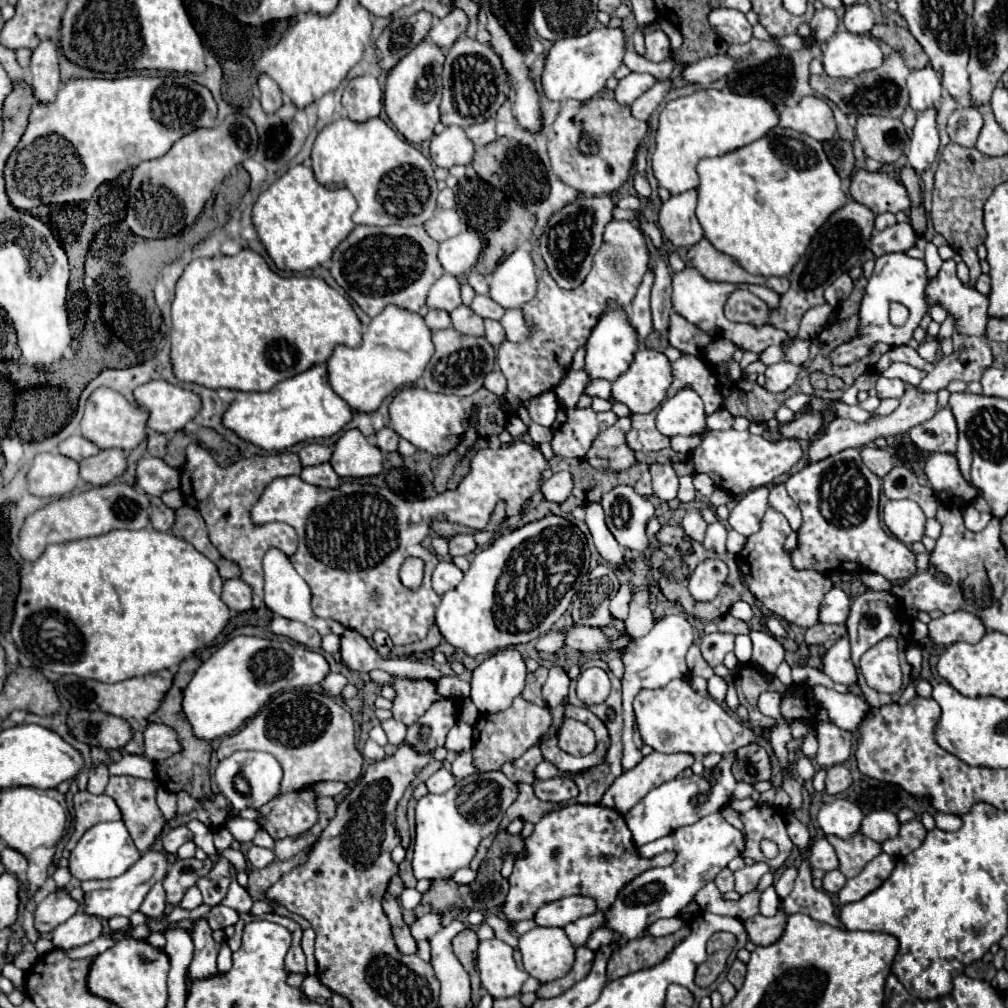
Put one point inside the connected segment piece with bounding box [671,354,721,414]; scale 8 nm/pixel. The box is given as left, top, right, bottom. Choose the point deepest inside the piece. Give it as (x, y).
(691, 371)

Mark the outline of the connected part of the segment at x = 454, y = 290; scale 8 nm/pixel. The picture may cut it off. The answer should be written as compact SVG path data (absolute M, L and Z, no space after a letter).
M443 274L431 286L431 290L427 294L427 306L431 310L445 310L445 312L453 312L457 306L461 306L457 278L449 276L449 274Z

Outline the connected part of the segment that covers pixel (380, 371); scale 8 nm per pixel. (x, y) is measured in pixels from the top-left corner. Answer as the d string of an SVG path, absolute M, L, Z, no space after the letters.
M387 306L375 316L363 332L363 344L357 348L339 346L327 360L329 384L337 396L341 396L353 412L371 414L381 402L403 386L411 386L421 378L427 362L433 356L431 330L423 318L415 312Z

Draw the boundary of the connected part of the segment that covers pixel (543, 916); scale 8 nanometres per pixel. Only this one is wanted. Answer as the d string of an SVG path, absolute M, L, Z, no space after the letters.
M569 896L569 898L561 898L555 902L543 904L543 908L539 908L539 912L535 912L535 924L565 928L569 922L573 922L581 916L593 914L595 910L597 910L597 906L595 906L593 898Z

